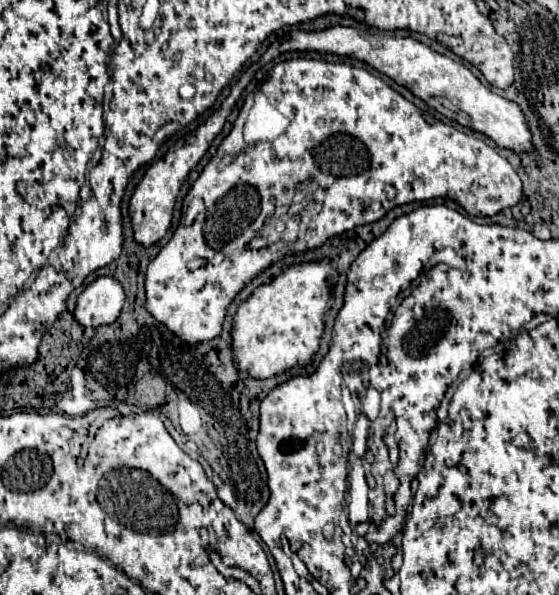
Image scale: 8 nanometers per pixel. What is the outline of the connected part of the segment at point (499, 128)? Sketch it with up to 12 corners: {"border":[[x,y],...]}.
{"border":[[292,30],[296,50],[370,64],[446,118],[516,152],[516,102],[410,36]]}

